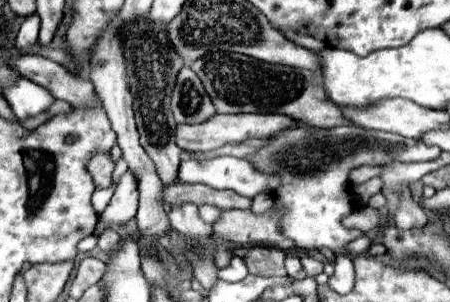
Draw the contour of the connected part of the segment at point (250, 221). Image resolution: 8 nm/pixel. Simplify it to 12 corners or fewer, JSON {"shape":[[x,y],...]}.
{"shape":[[223,211],[213,223],[215,263],[233,259],[233,249],[267,245],[293,249],[279,235],[279,219]]}

